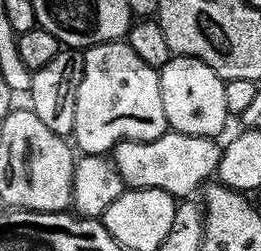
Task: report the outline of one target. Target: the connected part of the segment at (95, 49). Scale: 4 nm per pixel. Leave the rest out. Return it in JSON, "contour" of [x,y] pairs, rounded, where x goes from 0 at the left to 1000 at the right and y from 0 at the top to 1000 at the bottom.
{"contour":[[[479,159],[349,179],[326,219],[276,534],[280,574],[318,614],[406,618],[467,562],[579,562],[644,526],[602,271],[536,235]]]}

